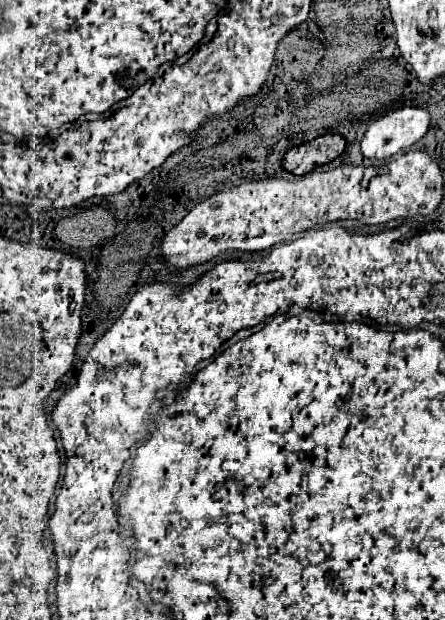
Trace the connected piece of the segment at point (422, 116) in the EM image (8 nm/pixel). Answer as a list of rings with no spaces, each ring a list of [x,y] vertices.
[[[401,107],[375,119],[363,139],[361,153],[365,159],[385,161],[407,151],[429,129],[429,111],[421,107]]]

